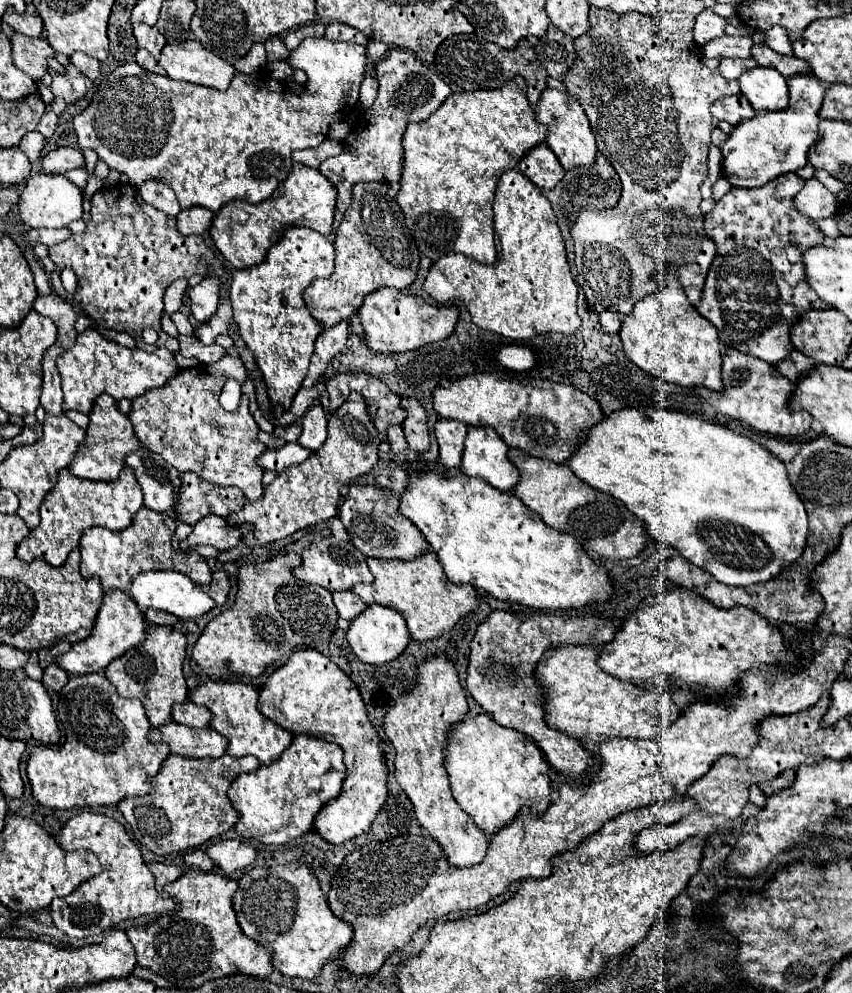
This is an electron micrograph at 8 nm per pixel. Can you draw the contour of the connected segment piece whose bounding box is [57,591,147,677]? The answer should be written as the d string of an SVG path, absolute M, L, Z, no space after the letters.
M111 591L111 593L107 593L103 597L103 605L101 605L101 611L97 615L97 623L93 627L93 633L87 639L75 643L67 653L59 655L57 657L57 665L63 667L73 677L99 673L113 659L121 657L125 651L129 651L131 647L141 645L145 641L145 633L147 633L145 615L135 605L135 601L131 601L131 597L125 591Z

